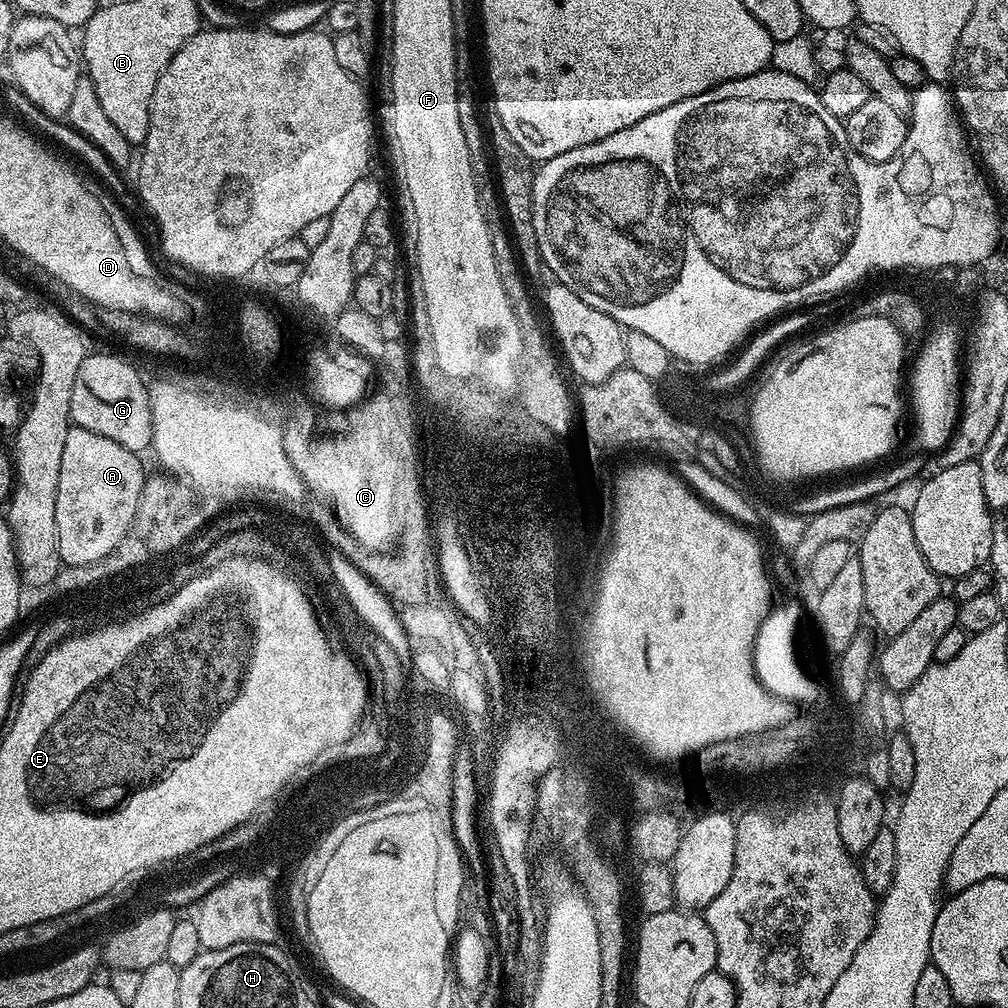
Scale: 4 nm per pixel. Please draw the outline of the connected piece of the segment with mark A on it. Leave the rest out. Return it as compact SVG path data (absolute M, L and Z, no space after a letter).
M73 425L66 434L59 470L54 522L58 526L58 554L65 565L90 564L106 558L127 536L138 511L146 479L141 455L110 438Z

